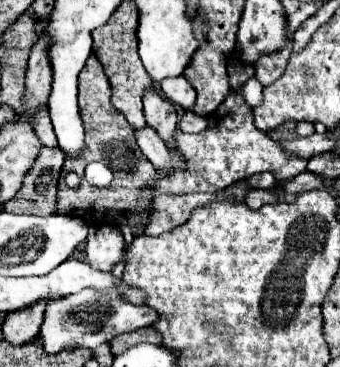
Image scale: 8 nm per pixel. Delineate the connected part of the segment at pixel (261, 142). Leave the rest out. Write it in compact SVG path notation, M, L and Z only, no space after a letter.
M230 64L228 76L232 84L232 94L226 100L226 104L222 104L214 114L210 114L208 130L202 134L182 134L182 132L178 134L176 148L182 152L186 164L178 166L174 174L160 178L154 184L154 188L160 194L186 194L186 192L214 194L258 172L272 172L278 182L286 182L306 170L308 158L288 154L282 146L278 146L278 142L256 130L254 120L250 118L250 106L238 94L242 84L254 76L254 68L244 64Z

